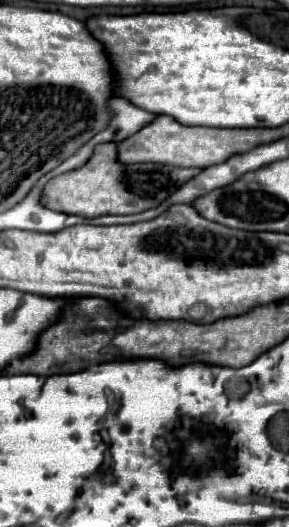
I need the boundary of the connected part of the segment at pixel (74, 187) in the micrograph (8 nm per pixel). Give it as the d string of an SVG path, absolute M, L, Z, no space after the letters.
M103 143L95 149L95 155L77 171L59 175L45 185L43 203L53 211L65 211L73 215L99 217L99 215L119 215L119 213L143 213L161 205L173 191L183 187L185 181L199 175L201 169L183 169L173 165L139 163L125 165L117 161L117 145Z

